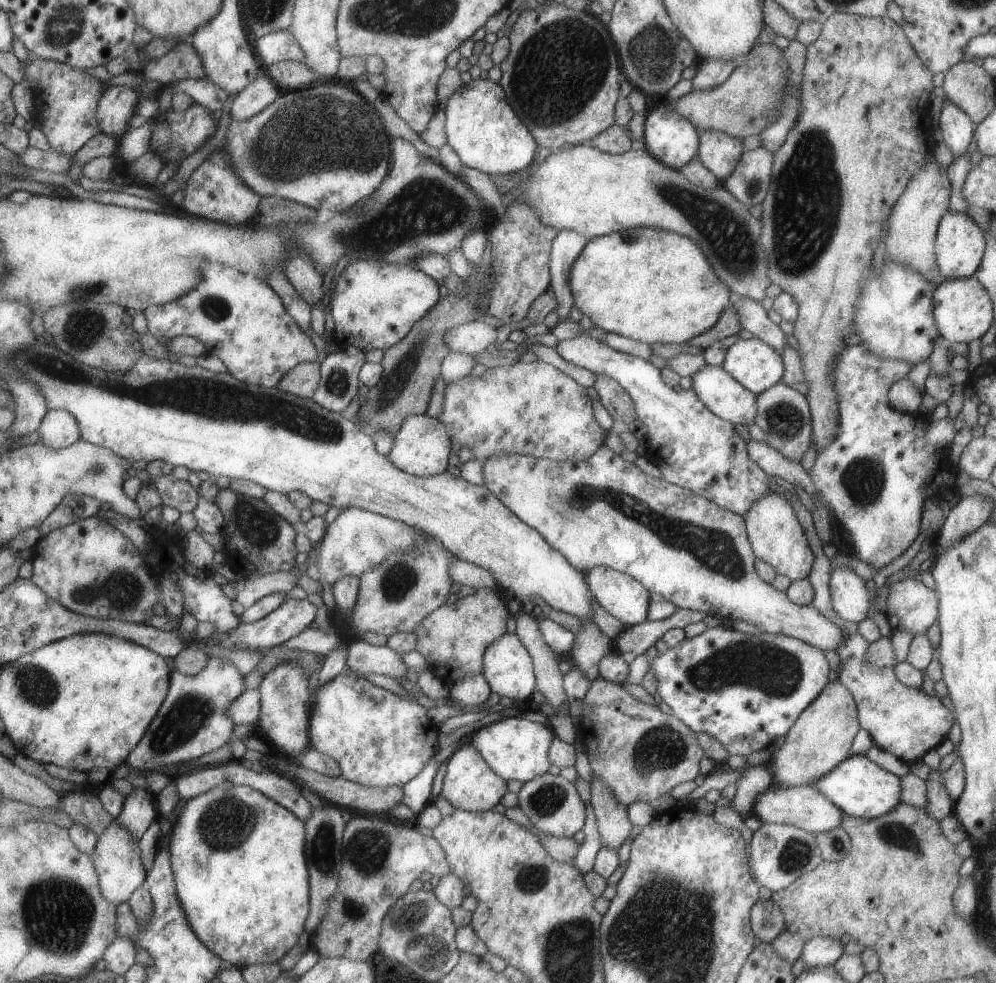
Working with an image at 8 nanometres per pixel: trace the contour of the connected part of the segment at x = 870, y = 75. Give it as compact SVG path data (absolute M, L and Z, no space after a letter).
M835 13L821 21L822 29L819 36L806 46L806 57L802 68L802 81L800 82L800 109L794 125L786 134L785 142L774 152L772 162L771 184L762 200L762 213L759 220L762 222L760 244L764 248L765 260L768 264L767 276L769 282L777 284L781 291L789 293L797 303L797 316L792 322L792 336L798 347L797 352L802 364L803 376L807 383L804 394L808 402L812 418L812 442L814 448L820 451L829 446L838 434L840 414L838 413L838 400L832 385L832 367L841 351L848 345L845 337L854 333L852 321L856 302L860 297L861 284L872 270L873 252L879 244L883 222L888 220L892 206L903 194L908 181L928 160L933 158L934 138L931 133L931 115L929 93L933 90L931 83L932 72L920 61L917 54L909 44L904 30L887 16L862 17L851 13Z

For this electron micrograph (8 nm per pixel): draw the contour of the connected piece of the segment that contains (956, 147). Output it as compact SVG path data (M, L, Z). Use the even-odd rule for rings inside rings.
M945 98L938 117L938 128L941 130L942 141L950 148L953 158L965 153L971 142L974 124L963 110Z

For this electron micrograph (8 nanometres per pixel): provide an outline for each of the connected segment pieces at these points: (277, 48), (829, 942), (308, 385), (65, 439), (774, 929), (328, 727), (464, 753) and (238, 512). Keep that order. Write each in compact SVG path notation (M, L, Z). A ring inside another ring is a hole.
M275 31L255 39L255 52L265 67L281 61L304 62L304 52L287 31Z
M813 937L805 941L801 960L806 967L832 965L843 954L844 944L831 937Z
M320 361L296 364L283 374L276 387L284 393L311 399L320 376L319 363Z
M61 409L47 410L36 431L41 444L54 449L65 448L80 438L77 421Z
M757 899L750 908L750 927L756 938L770 943L786 924L781 909L771 899Z
M337 673L324 685L316 686L310 707L308 737L310 747L330 756L338 764L340 775L364 787L403 786L434 756L437 748L438 725L427 717L426 709L417 702L403 700L367 681L365 677Z
M471 745L461 746L447 759L440 794L455 809L482 813L491 810L501 796L507 792L505 784L507 784L506 780L487 766L475 748Z
M226 487L218 489L212 502L217 505L224 518L225 566L233 573L232 581L250 576L252 572L288 571L295 566L297 551L293 539L296 531L263 499L248 497Z

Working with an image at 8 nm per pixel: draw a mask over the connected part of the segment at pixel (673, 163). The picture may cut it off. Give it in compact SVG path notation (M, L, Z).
M665 98L651 108L644 118L644 146L652 157L663 163L665 166L679 170L686 162L692 160L698 151L699 139L698 130L687 120L684 119L671 105L665 102Z

